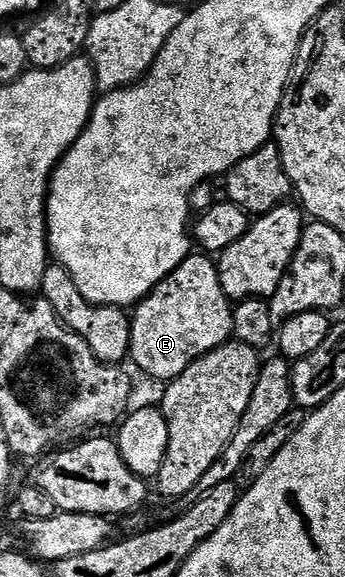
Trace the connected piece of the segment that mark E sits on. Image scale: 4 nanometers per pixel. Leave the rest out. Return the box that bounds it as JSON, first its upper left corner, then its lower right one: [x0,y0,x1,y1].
[129,252,233,384]

